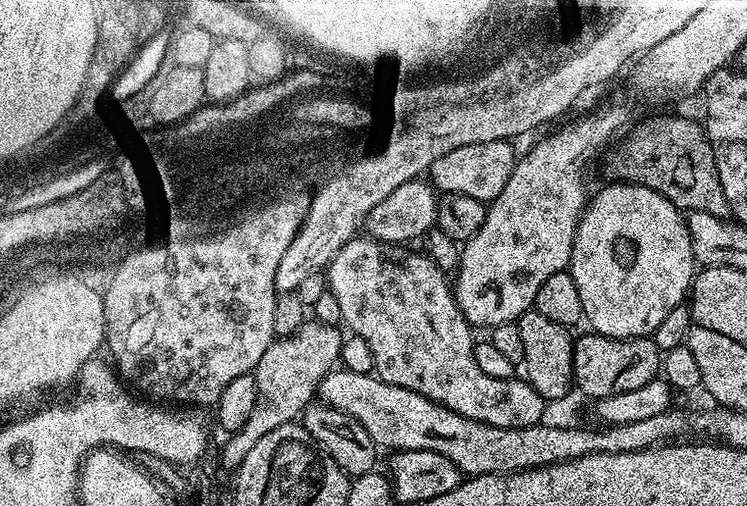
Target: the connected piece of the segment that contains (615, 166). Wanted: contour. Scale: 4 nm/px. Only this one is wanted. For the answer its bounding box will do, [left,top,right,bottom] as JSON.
[607,116,729,217]

